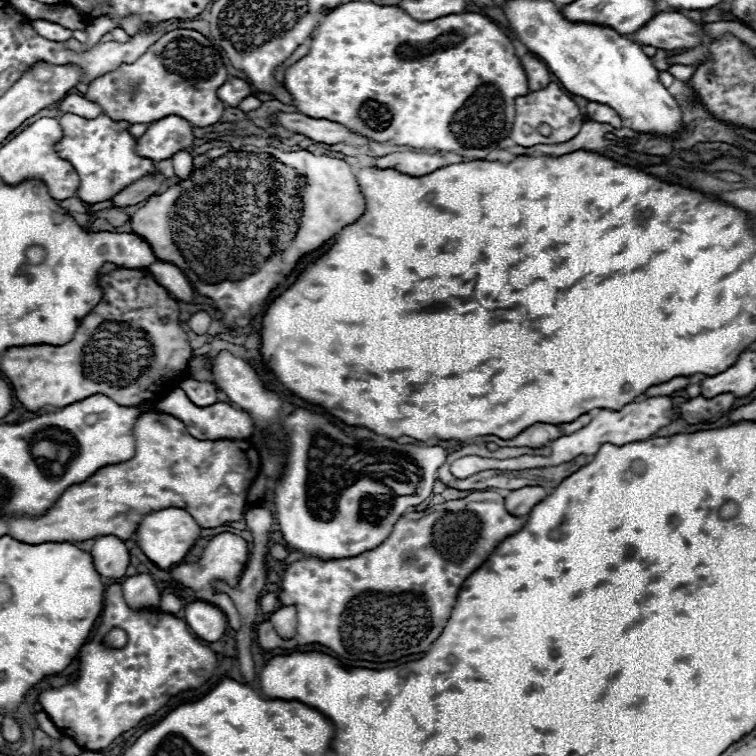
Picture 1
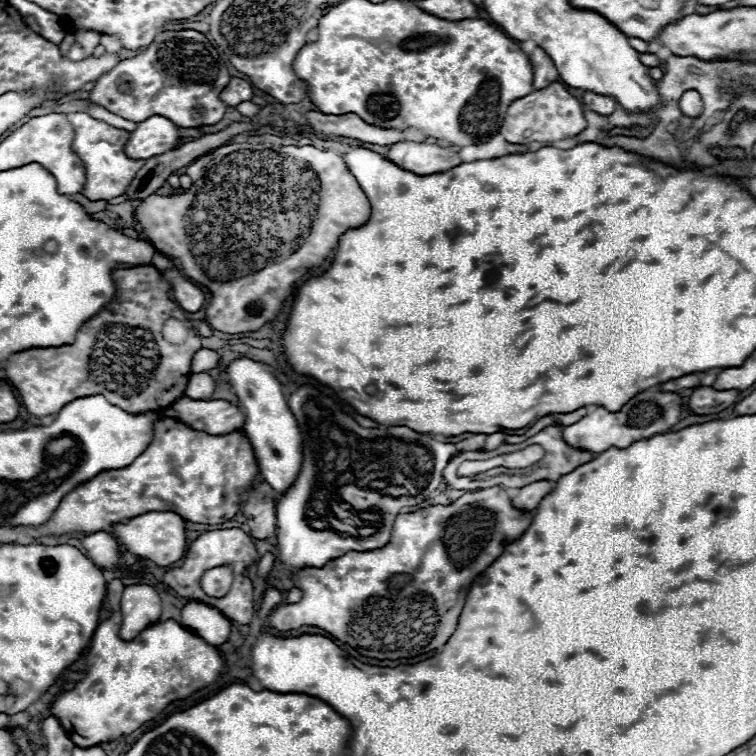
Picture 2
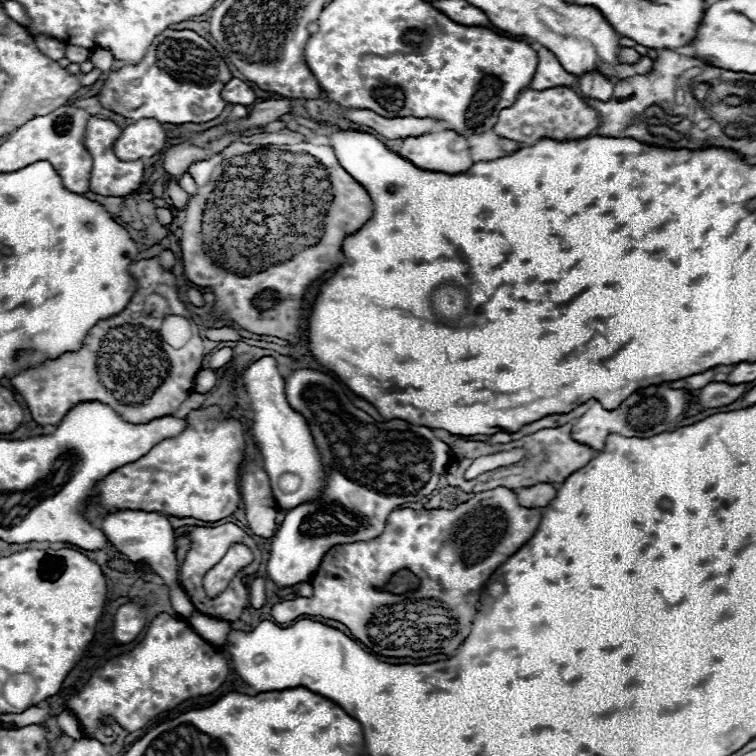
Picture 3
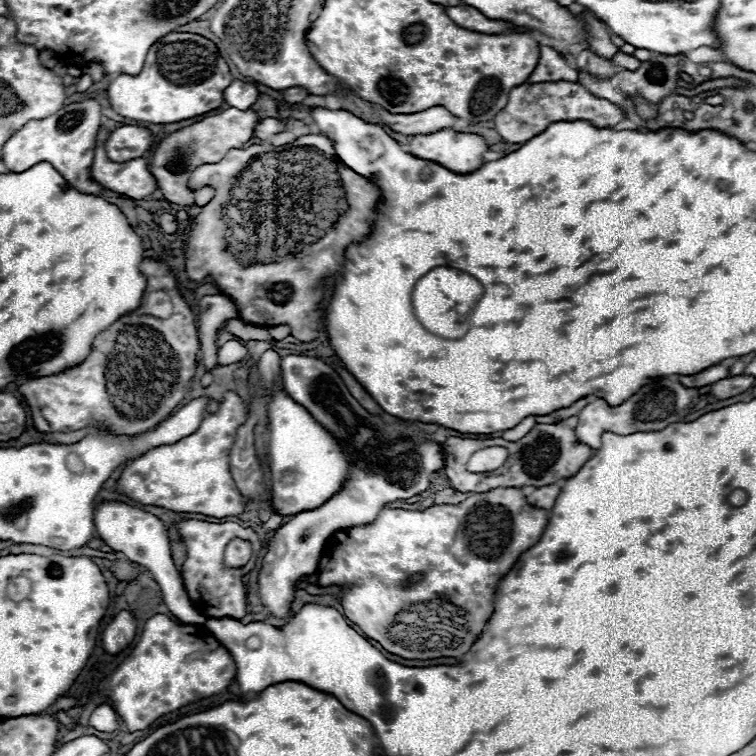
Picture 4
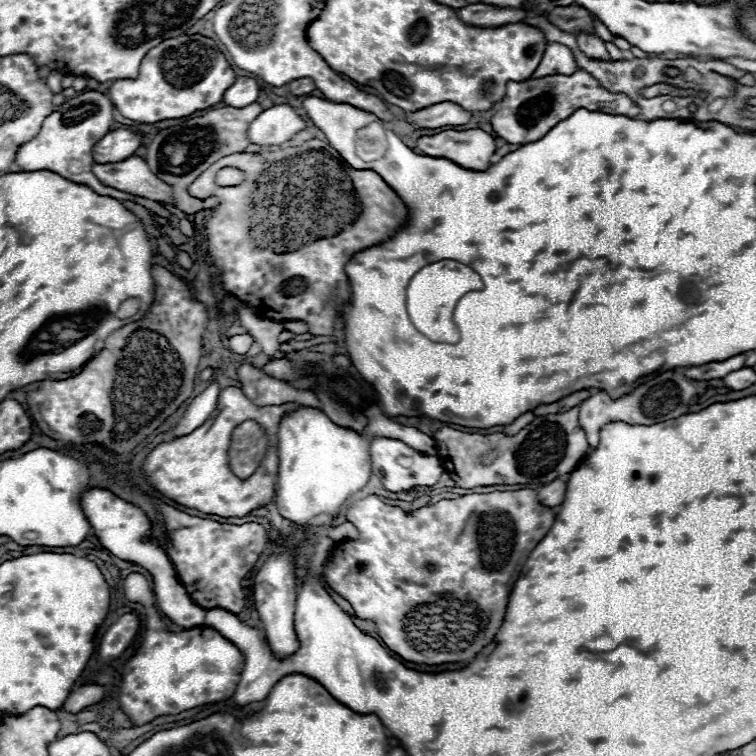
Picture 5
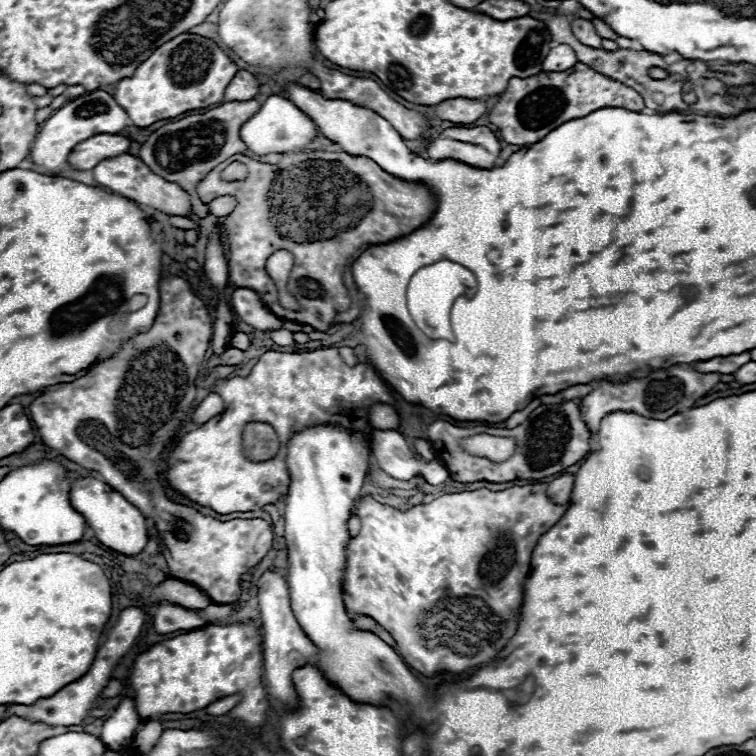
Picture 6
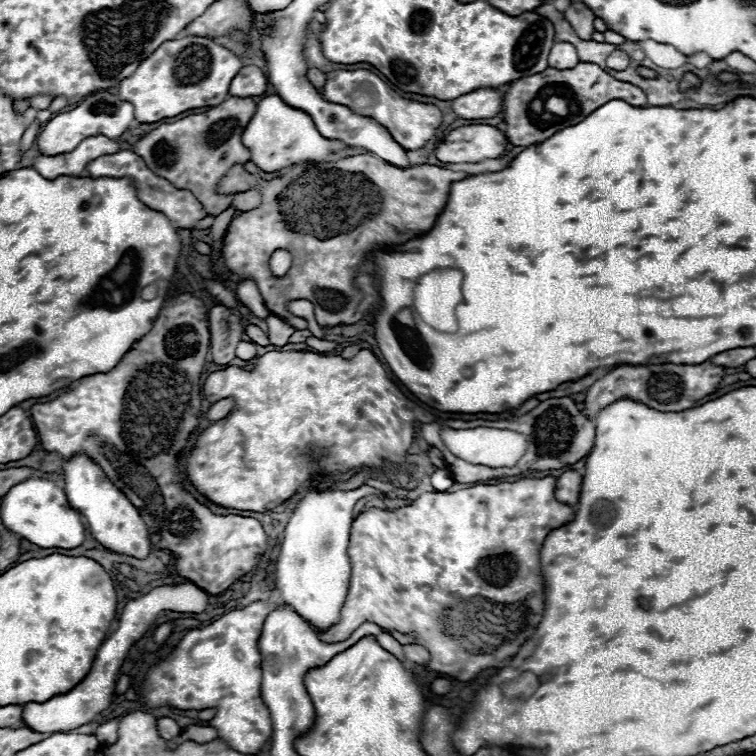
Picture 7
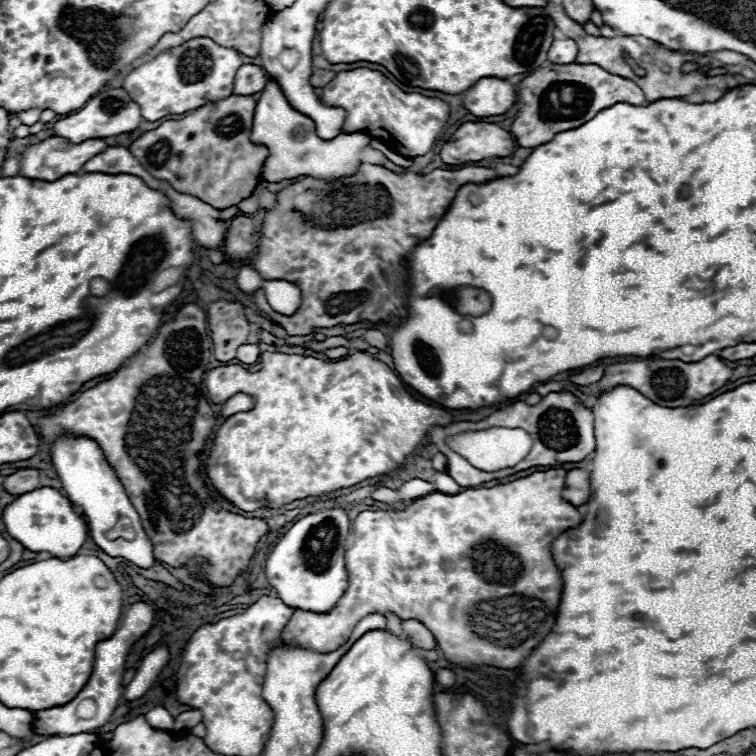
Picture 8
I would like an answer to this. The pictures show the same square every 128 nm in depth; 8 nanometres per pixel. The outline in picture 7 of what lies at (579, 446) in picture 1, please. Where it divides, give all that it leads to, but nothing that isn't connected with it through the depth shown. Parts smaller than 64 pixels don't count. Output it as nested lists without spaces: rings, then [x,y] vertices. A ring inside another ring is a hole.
[[[708,360],[702,364],[648,364],[648,366],[618,366],[610,370],[604,378],[596,380],[586,390],[584,400],[584,416],[596,418],[600,410],[608,404],[614,404],[620,398],[630,398],[646,404],[658,412],[680,412],[694,408],[702,396],[708,396],[716,390],[716,386],[724,378],[724,368],[710,364]]]

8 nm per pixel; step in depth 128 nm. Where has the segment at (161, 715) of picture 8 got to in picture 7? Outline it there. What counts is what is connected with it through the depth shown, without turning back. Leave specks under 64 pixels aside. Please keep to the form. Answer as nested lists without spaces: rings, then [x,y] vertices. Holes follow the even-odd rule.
[[[160,718],[160,720],[158,720],[158,730],[160,730],[160,736],[162,736],[164,740],[168,740],[168,742],[176,740],[176,738],[182,734],[180,726],[178,726],[174,720],[170,720],[170,718]]]

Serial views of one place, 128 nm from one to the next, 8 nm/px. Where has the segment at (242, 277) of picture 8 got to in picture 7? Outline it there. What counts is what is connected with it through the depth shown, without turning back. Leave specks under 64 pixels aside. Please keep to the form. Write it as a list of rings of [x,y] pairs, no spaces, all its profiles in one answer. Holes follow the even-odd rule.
[[[242,280],[238,282],[238,288],[236,288],[236,298],[240,304],[244,304],[256,318],[268,318],[272,312],[268,312],[262,296],[260,296],[260,290],[256,286],[254,280]]]

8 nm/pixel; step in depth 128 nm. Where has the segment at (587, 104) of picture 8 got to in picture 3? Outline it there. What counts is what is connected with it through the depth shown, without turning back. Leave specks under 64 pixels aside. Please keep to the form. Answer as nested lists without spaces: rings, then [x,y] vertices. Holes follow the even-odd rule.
[[[556,86],[546,90],[528,88],[518,96],[518,100],[510,108],[504,108],[500,112],[494,132],[502,138],[526,144],[536,144],[540,138],[554,138],[564,142],[588,136],[598,124],[600,124],[598,112],[586,106],[586,102],[572,88],[568,86]]]

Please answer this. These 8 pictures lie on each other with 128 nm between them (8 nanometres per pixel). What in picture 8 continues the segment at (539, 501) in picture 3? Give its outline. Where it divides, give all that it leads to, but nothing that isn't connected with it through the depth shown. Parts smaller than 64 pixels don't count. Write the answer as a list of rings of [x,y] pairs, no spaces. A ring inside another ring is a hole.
[[[568,470],[564,480],[564,500],[568,500],[574,506],[582,506],[588,502],[590,496],[590,474],[586,470]]]

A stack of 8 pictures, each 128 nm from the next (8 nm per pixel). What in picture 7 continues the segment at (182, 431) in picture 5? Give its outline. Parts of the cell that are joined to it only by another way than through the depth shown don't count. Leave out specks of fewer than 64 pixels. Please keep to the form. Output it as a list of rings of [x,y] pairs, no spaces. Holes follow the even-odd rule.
[[[232,398],[218,400],[218,402],[214,402],[214,404],[210,406],[210,410],[206,412],[206,418],[208,418],[208,420],[220,420],[220,418],[224,418],[232,408],[234,408],[234,400],[232,400]]]

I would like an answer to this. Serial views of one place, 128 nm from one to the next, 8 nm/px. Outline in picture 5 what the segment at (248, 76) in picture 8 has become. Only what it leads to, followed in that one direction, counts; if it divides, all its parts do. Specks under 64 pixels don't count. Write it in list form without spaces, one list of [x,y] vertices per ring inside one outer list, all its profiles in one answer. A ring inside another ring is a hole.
[[[240,76],[236,78],[236,82],[224,92],[224,104],[226,106],[232,106],[232,108],[244,108],[252,102],[256,102],[258,98],[258,82],[254,78],[246,78],[246,76]]]

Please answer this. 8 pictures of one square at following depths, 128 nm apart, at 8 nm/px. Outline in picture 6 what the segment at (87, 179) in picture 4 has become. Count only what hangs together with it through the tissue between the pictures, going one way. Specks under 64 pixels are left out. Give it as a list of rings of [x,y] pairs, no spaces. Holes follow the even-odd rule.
[[[94,90],[90,94],[84,94],[84,96],[78,96],[70,102],[66,102],[66,106],[58,108],[40,126],[40,132],[30,148],[30,160],[50,172],[78,174],[80,170],[70,170],[70,164],[68,164],[68,156],[70,156],[72,148],[78,142],[84,142],[86,138],[92,138],[96,134],[118,134],[128,124],[130,124],[130,120],[126,116],[126,112],[116,104],[116,100],[108,92]]]

